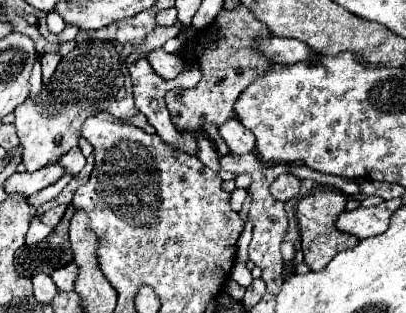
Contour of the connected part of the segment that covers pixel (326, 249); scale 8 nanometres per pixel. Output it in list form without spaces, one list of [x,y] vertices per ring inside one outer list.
[[[317,187],[313,193],[303,197],[299,201],[299,227],[301,227],[301,243],[303,243],[303,255],[305,263],[311,267],[311,271],[323,271],[327,263],[341,251],[351,249],[359,243],[357,237],[347,235],[335,227],[335,221],[339,215],[345,211],[347,195],[337,193],[337,189],[331,187]]]

